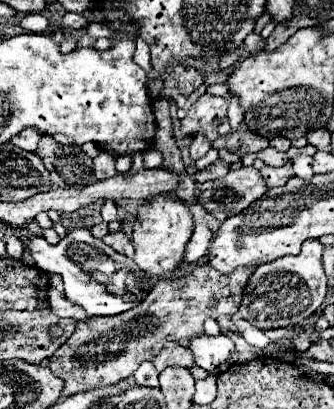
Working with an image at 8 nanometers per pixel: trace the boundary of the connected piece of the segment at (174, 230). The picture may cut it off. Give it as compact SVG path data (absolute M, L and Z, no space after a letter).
M169 196L151 198L139 208L137 220L133 224L131 242L135 246L135 264L149 276L173 276L179 270L179 264L183 262L183 254L187 242L191 240L193 226L195 222L187 204Z

